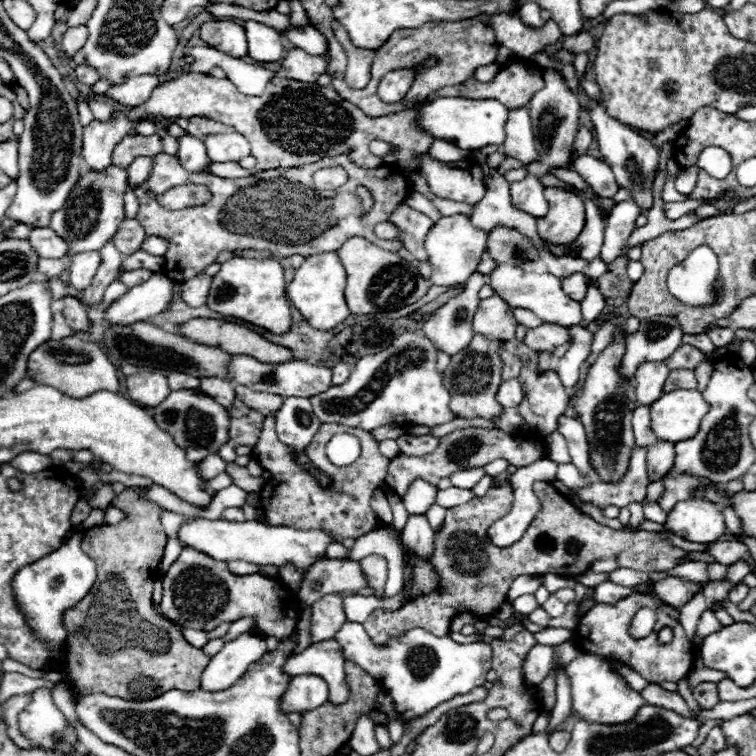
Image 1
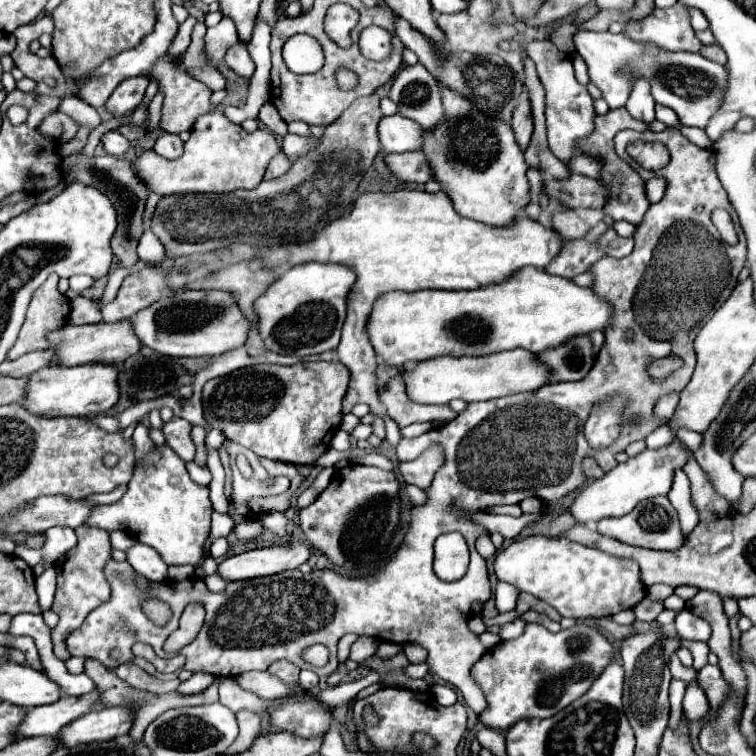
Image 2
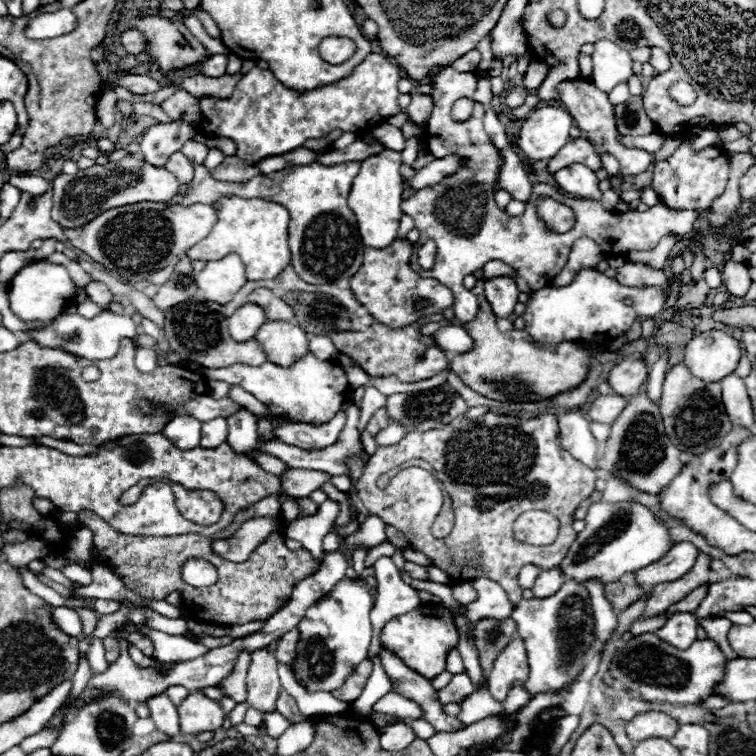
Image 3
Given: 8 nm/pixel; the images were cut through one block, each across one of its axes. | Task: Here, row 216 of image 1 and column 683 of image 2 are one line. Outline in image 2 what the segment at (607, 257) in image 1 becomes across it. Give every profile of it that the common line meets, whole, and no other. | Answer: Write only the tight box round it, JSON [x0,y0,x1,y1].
[674,608,710,642]

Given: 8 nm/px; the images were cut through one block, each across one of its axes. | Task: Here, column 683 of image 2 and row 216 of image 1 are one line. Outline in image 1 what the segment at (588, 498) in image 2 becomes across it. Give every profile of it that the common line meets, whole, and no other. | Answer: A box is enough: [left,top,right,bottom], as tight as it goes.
[426,214,488,286]

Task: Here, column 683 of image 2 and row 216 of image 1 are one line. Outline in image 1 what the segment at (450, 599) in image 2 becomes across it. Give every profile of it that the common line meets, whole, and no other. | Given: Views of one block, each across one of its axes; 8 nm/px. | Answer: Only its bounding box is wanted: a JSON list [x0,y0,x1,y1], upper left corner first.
[134,154,410,280]

